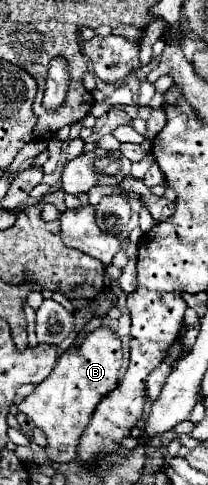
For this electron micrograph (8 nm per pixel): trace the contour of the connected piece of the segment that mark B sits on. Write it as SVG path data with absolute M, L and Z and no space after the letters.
M99 327L89 333L81 345L71 345L59 357L51 375L17 405L19 411L31 417L45 433L47 445L43 451L51 463L69 463L75 457L79 437L85 431L97 401L101 401L101 397L105 397L105 393L109 393L119 381L117 373L121 369L121 359L121 341L115 331Z

